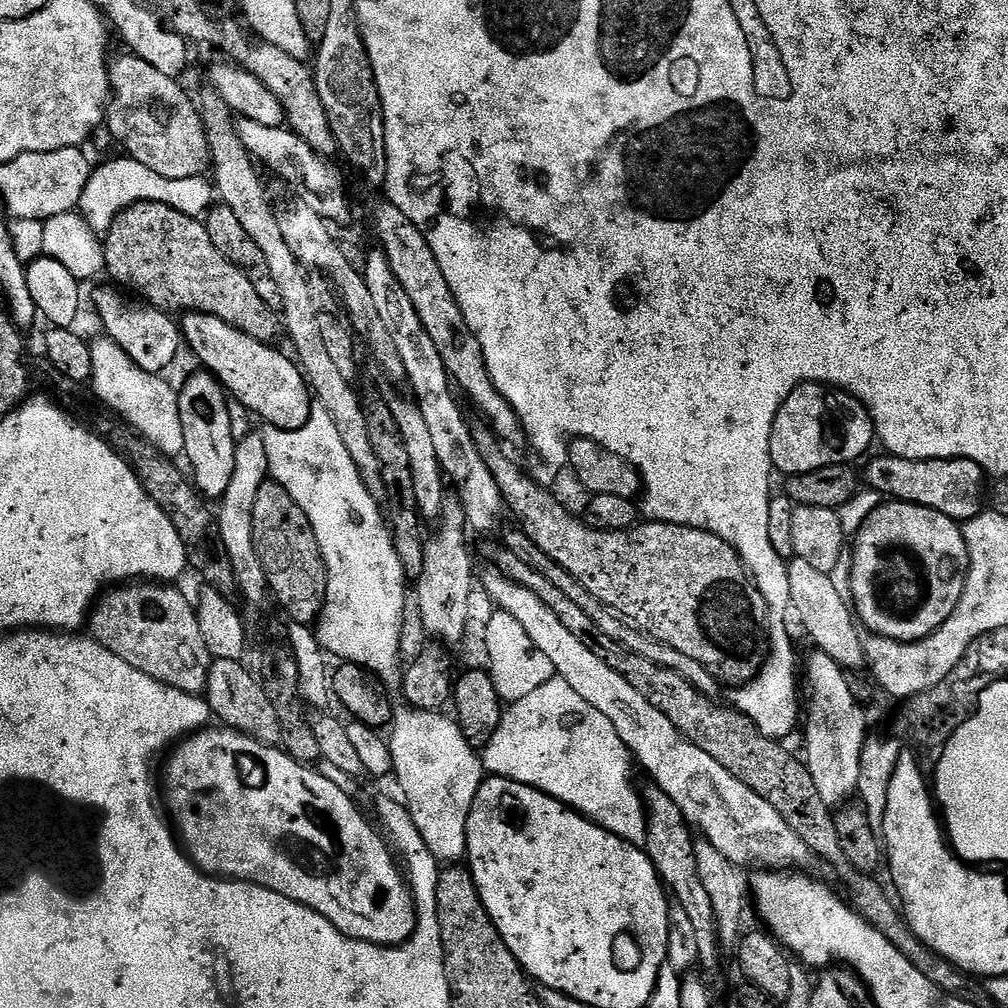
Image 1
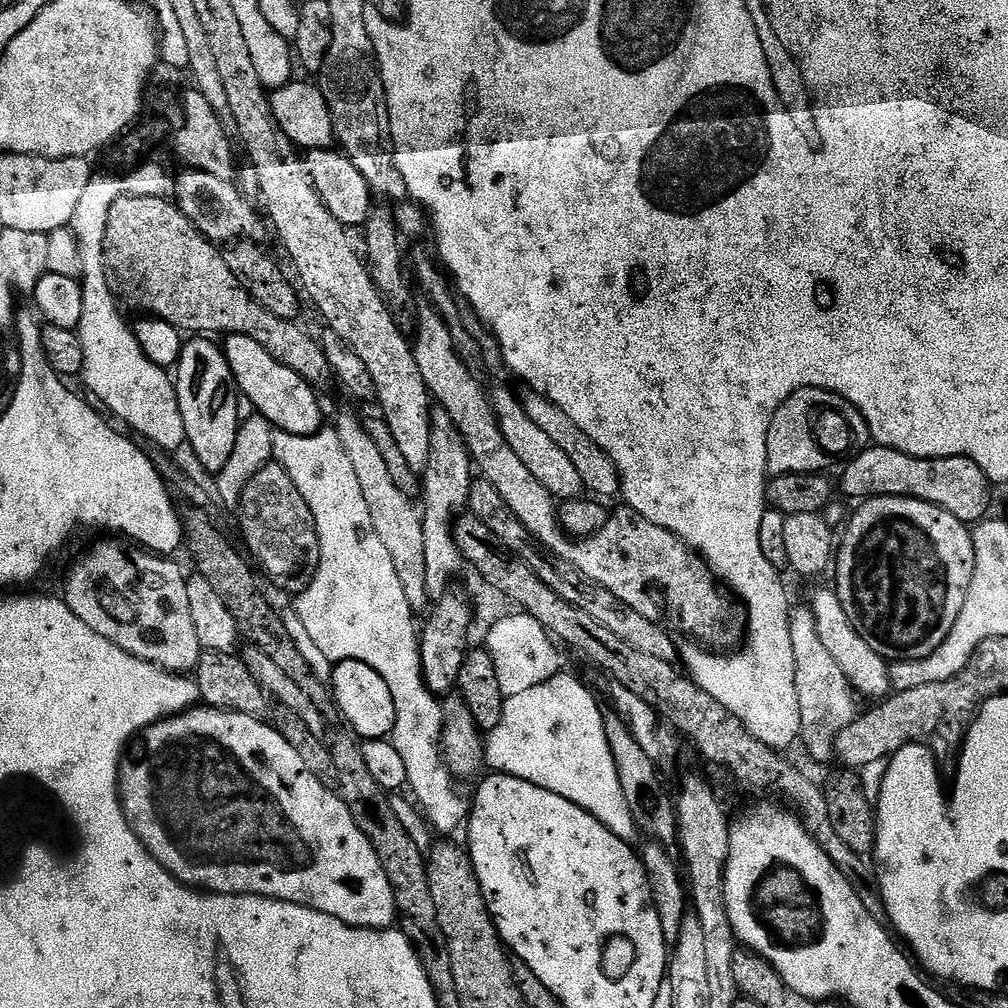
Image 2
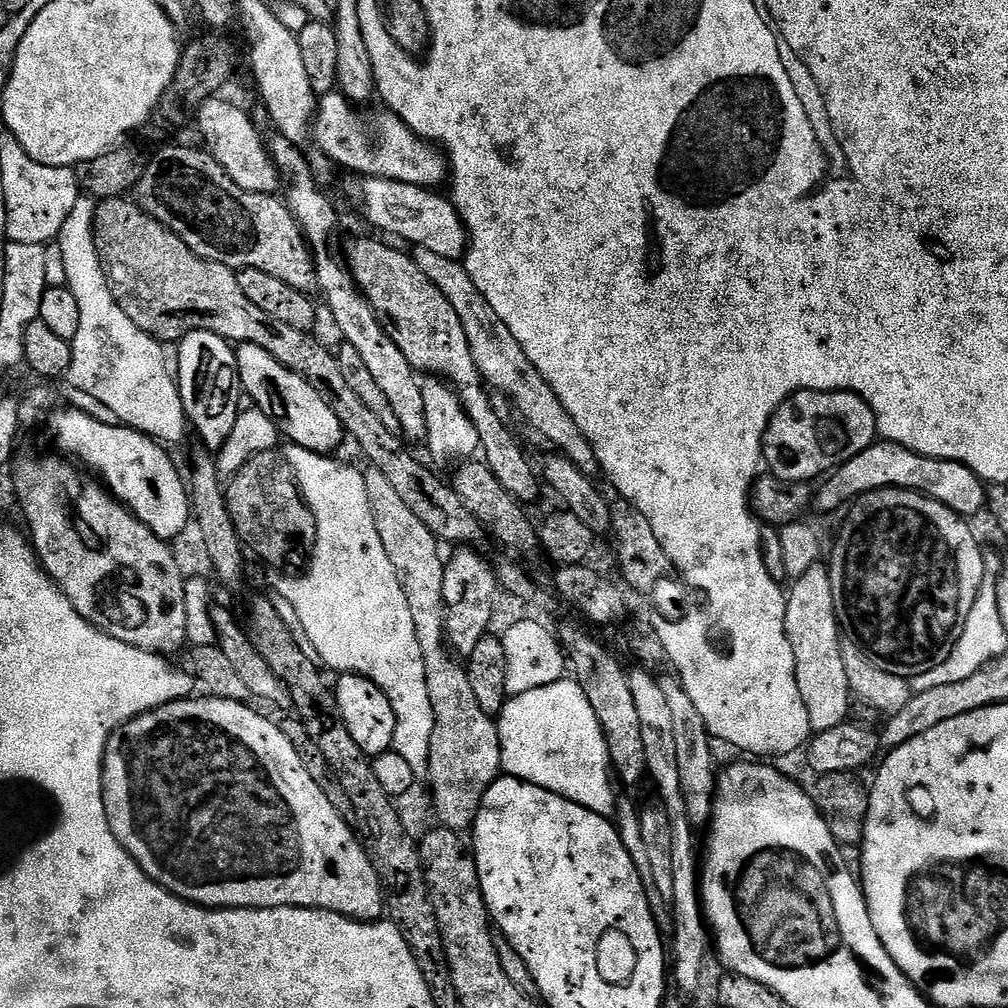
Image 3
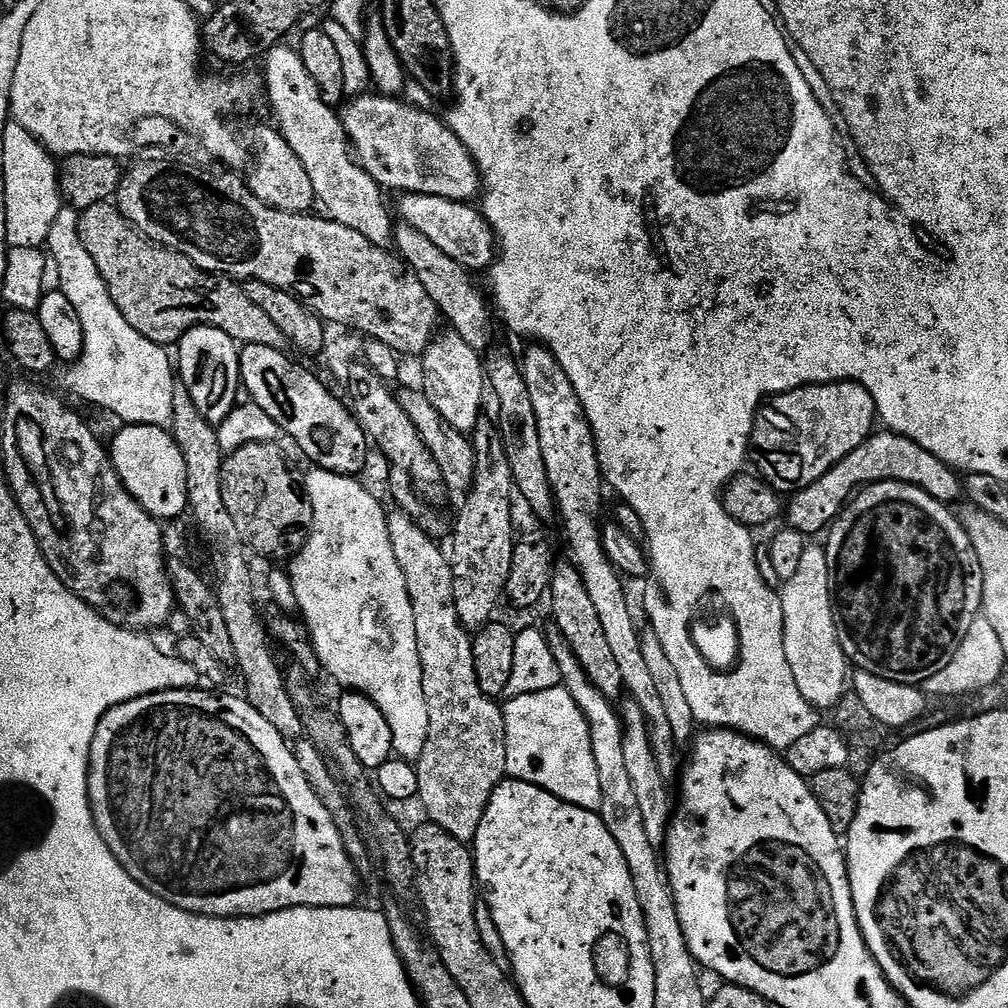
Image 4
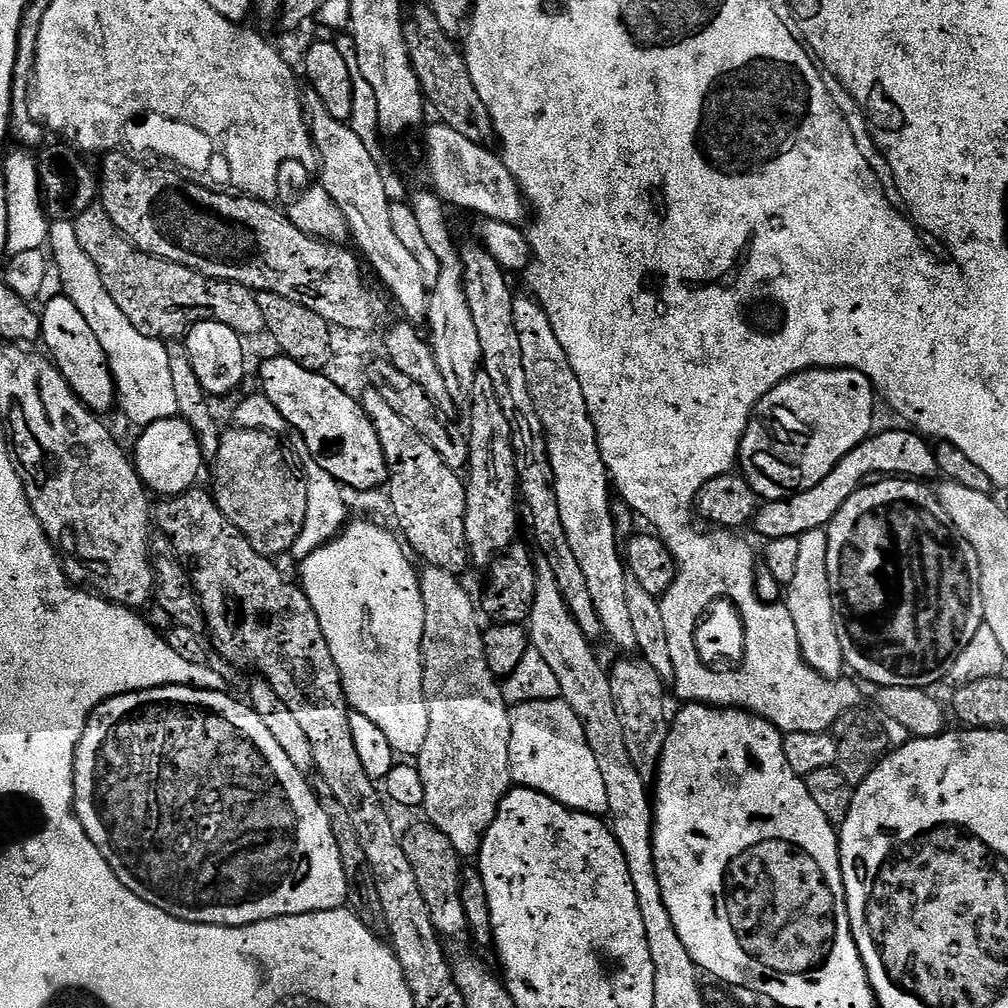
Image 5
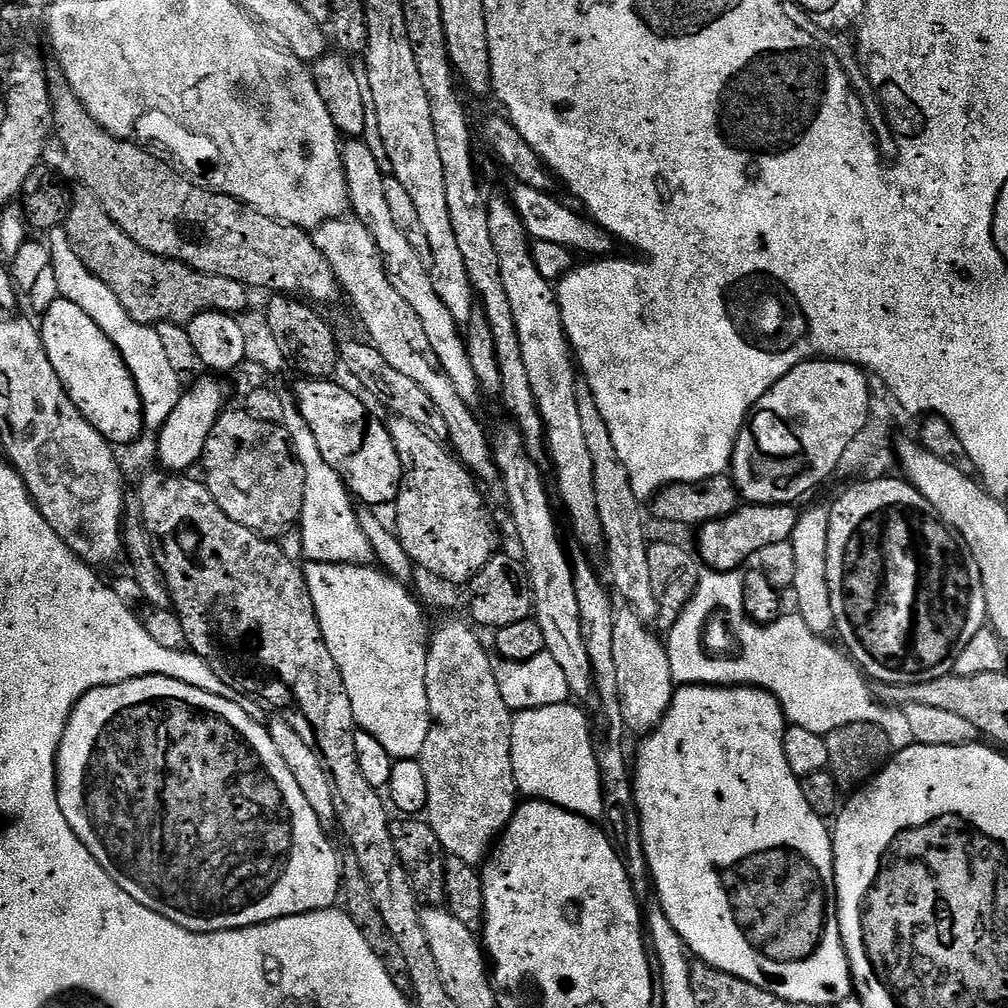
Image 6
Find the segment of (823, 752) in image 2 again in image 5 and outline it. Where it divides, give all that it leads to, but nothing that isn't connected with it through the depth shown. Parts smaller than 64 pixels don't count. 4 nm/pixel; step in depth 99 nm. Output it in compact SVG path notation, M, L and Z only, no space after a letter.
M825 529L810 530L798 538L798 562L795 563L794 582L786 585L786 603L790 610L790 618L794 618L794 630L798 630L798 646L808 666L819 676L836 678L845 671L844 651L842 642L838 642L838 626L836 611L830 594L830 574L826 570L826 554L828 553L828 534Z

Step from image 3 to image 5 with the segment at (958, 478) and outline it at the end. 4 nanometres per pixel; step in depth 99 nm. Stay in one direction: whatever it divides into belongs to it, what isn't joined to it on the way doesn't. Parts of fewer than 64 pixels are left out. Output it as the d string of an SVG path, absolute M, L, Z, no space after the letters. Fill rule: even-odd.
M896 428L893 432L880 432L868 437L846 458L810 490L795 492L781 500L769 500L756 509L754 529L765 541L774 538L799 538L810 530L827 529L828 523L836 517L838 510L869 478L907 478L917 482L928 482L937 475L936 453L933 445L915 430ZM901 428L901 429L900 429ZM908 431L908 432L903 432ZM880 432L880 433L879 433ZM928 444L929 445L928 445ZM868 476L868 477L867 477Z

